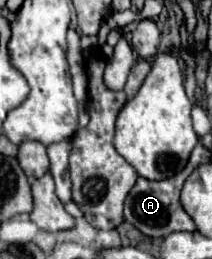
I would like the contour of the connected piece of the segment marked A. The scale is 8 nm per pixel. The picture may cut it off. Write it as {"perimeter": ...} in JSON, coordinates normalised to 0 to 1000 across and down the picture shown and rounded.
{"perimeter":[[[877,645],[849,676],[764,691],[764,699],[698,699],[679,683],[651,683],[632,722],[613,730],[594,776],[585,776],[585,846],[623,861],[642,884],[660,884],[698,915],[783,915],[811,892],[925,892],[915,853],[887,838],[887,822],[858,807],[840,776],[840,745],[877,683],[896,676],[906,645]]]}

